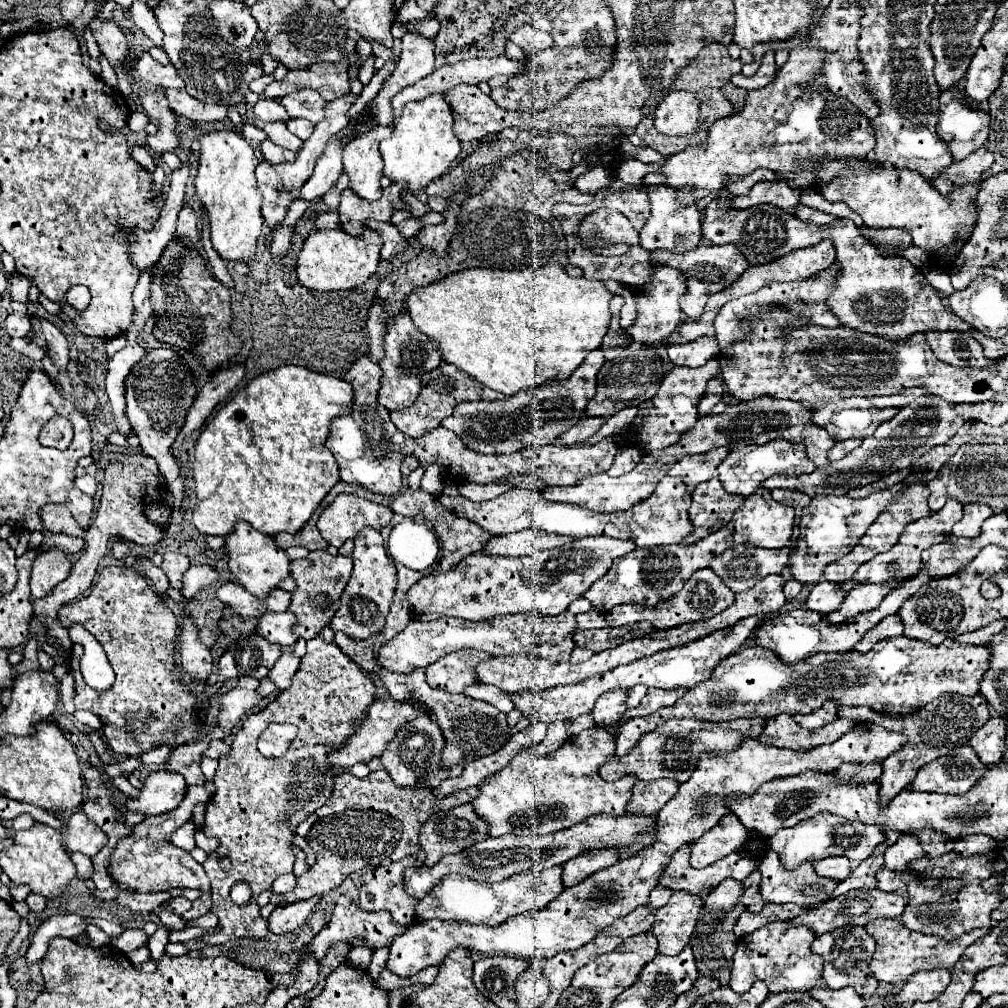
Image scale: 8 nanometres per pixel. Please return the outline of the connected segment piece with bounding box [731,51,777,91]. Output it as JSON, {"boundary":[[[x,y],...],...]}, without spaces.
{"boundary":[[[769,51],[769,53],[763,57],[763,63],[761,63],[759,71],[757,71],[753,77],[745,77],[745,75],[739,73],[731,78],[731,83],[747,91],[756,90],[767,86],[773,81],[775,73],[777,73],[775,55],[773,55],[773,51]]]}

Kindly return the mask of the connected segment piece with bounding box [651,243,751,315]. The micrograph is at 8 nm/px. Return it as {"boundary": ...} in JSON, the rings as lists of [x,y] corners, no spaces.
{"boundary":[[[727,243],[727,245],[719,245],[719,247],[707,247],[701,245],[697,247],[697,251],[689,251],[685,255],[665,255],[665,251],[657,251],[657,255],[651,255],[653,265],[671,265],[675,269],[685,271],[687,275],[687,295],[681,301],[681,309],[687,311],[687,315],[691,315],[691,311],[701,311],[705,309],[707,303],[707,295],[713,295],[717,291],[723,291],[725,287],[733,285],[743,273],[745,269],[751,265],[745,255],[741,255],[741,251]]]}

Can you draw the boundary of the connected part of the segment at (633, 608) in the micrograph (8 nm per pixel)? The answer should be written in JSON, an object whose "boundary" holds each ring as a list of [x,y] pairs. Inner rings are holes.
{"boundary":[[[707,567],[701,571],[695,571],[685,587],[673,595],[673,599],[669,597],[667,601],[655,605],[655,607],[646,608],[637,604],[619,605],[613,607],[611,611],[605,613],[605,621],[611,627],[619,627],[619,625],[627,625],[627,623],[637,623],[639,621],[646,621],[646,619],[659,630],[669,629],[681,623],[693,623],[693,621],[705,621],[711,619],[713,615],[725,611],[731,603],[733,603],[735,595],[733,591],[729,591],[729,587],[725,587],[725,583],[721,583],[721,579],[717,579],[717,575],[713,571],[709,571]]]}

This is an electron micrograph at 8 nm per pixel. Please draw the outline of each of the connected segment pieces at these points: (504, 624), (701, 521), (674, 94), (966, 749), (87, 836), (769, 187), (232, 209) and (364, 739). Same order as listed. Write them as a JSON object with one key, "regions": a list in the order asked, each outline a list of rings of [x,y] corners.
{"regions":[[[[565,611],[561,615],[533,615],[533,613],[517,613],[517,615],[501,615],[485,621],[467,621],[457,617],[441,617],[437,621],[421,623],[411,621],[405,631],[395,635],[389,643],[379,649],[379,665],[395,671],[409,673],[417,667],[429,667],[437,659],[459,651],[459,649],[479,649],[489,655],[513,655],[513,653],[533,653],[543,659],[551,659],[555,663],[569,659],[575,643],[573,633],[577,629],[575,615]]],[[[719,479],[705,481],[695,487],[693,503],[689,507],[689,521],[693,531],[681,541],[681,545],[693,545],[707,535],[723,529],[735,515],[737,507],[741,507],[745,499],[741,495],[727,493],[721,487]]],[[[671,91],[655,111],[655,127],[665,135],[693,135],[699,125],[699,101],[689,91]]],[[[963,745],[921,767],[911,783],[911,789],[961,795],[967,793],[981,775],[985,775],[985,771],[987,767],[977,759],[973,747]]],[[[81,809],[67,819],[63,835],[65,835],[65,849],[69,853],[79,851],[87,857],[95,857],[107,843],[105,833],[95,823],[89,823],[89,819],[85,819],[85,813]]],[[[775,173],[775,177],[771,181],[759,181],[759,183],[755,183],[755,187],[747,195],[735,197],[735,207],[747,209],[757,203],[773,203],[787,213],[795,213],[801,193],[803,193],[803,189],[789,187],[787,177]]],[[[229,129],[207,133],[199,137],[199,143],[201,143],[201,157],[199,157],[199,171],[195,177],[195,195],[201,203],[201,209],[207,211],[213,249],[225,261],[249,261],[257,251],[257,241],[263,233],[263,217],[259,213],[261,195],[257,193],[257,187],[255,187],[255,167],[259,161],[251,145]]],[[[393,699],[373,701],[369,711],[367,711],[367,719],[363,721],[363,725],[357,725],[355,735],[347,741],[347,745],[341,751],[335,751],[333,755],[329,755],[331,763],[335,763],[337,767],[353,767],[355,763],[367,763],[371,757],[383,753],[383,749],[387,747],[389,741],[395,739],[395,735],[403,723],[413,721],[415,717],[419,717],[423,713],[429,713],[429,707],[413,705],[413,703],[397,703]]]]}

